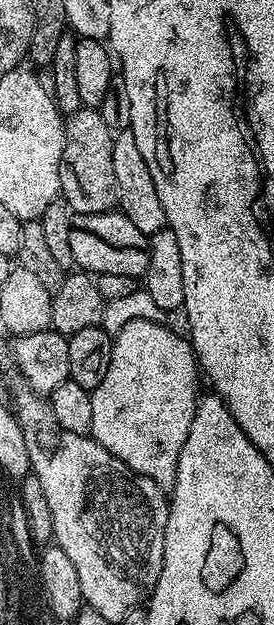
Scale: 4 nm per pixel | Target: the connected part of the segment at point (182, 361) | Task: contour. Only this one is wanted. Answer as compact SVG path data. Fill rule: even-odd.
M134 320L115 332L110 353L110 369L106 377L98 381L92 390L92 429L91 436L103 445L107 451L114 453L139 475L145 475L161 489L171 488L176 479L178 457L186 437L190 433L190 421L194 421L196 400L201 394L202 372L192 352L191 342L183 334L175 335L163 322L154 320Z

